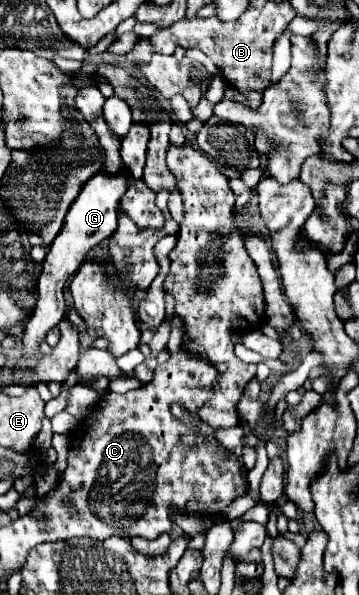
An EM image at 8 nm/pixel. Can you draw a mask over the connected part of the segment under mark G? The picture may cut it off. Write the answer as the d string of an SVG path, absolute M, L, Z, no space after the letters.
M98 172L96 176L92 176L84 184L82 192L78 194L74 204L70 206L70 210L66 214L64 228L60 230L60 234L56 236L56 240L48 248L46 260L42 264L42 274L38 278L38 302L36 302L36 308L28 320L28 326L26 326L26 336L22 342L24 358L20 362L28 362L30 358L34 358L40 342L46 338L46 332L50 328L54 328L66 316L66 302L64 302L62 288L64 288L66 280L78 270L78 266L88 256L88 252L116 230L116 226L118 226L118 202L122 198L124 190L126 190L126 174L108 176L104 172Z

